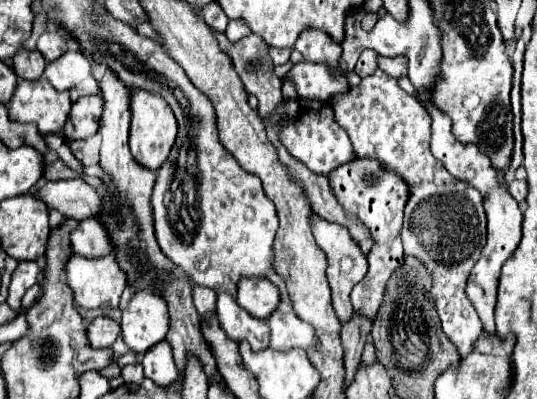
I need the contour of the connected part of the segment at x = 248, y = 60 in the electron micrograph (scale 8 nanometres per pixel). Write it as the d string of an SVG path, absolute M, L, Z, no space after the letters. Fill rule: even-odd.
M211 29L211 31L218 40L221 50L229 53L229 57L233 59L233 63L235 63L233 67L235 67L237 75L241 77L245 89L259 99L259 107L257 107L259 115L261 115L261 117L269 117L271 111L283 101L281 81L279 81L277 75L273 73L273 63L271 63L271 57L269 57L269 45L263 43L263 39L259 39L259 35L253 35L253 33L247 35L247 37L243 37L243 39L237 41L237 43L231 43L227 37L225 37L224 33L213 31L213 29Z

